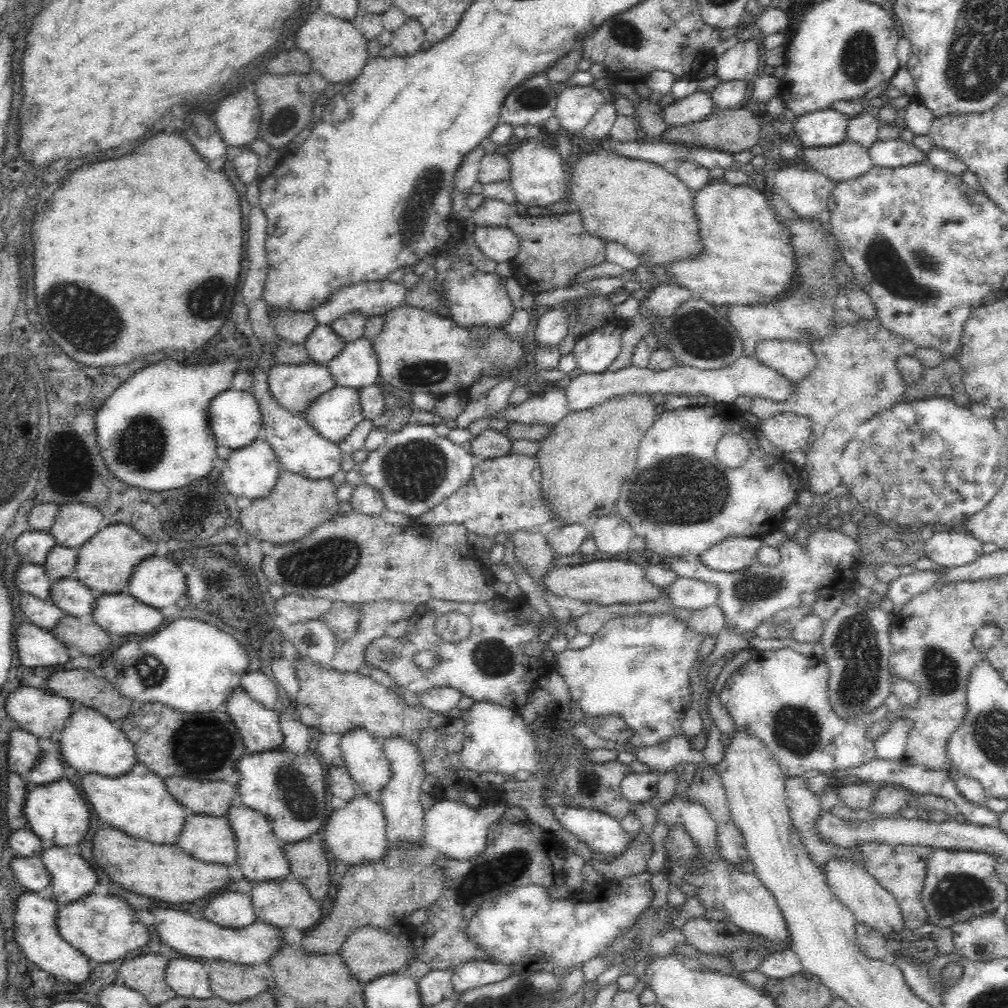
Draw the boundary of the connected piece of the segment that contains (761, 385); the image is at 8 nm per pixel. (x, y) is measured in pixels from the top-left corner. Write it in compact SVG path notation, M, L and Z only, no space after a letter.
M740 356L736 362L724 368L700 370L692 365L676 365L664 371L653 371L647 366L640 368L632 364L623 366L618 370L604 371L601 373L578 372L568 376L561 383L566 397L566 409L569 412L584 411L594 408L610 398L623 394L676 394L686 396L706 395L716 403L734 403L738 396L752 398L769 398L773 401L783 401L789 394L796 392L796 383L786 375L766 366L758 361L755 356Z

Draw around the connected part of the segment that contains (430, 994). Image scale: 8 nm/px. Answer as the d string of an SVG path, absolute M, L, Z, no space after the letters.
M432 969L417 982L424 1006L434 1006L455 992L453 969Z

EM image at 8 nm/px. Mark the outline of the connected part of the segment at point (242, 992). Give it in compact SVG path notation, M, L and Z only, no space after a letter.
M212 959L206 961L210 987L214 996L228 1002L240 1002L268 989L264 978L254 974L251 966Z

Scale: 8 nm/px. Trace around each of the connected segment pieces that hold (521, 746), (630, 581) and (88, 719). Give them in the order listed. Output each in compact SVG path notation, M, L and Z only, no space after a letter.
M480 701L461 711L461 717L465 722L463 745L458 754L462 769L476 775L490 772L513 777L518 771L532 774L538 770L544 771L547 761L538 763L534 735L518 713L496 703Z
M606 558L575 566L556 566L548 572L548 578L544 580L544 585L548 587L550 594L556 597L566 597L598 605L636 604L657 600L661 597L665 598L667 591L646 577L645 567L642 564L632 564L622 558L616 560Z
M82 705L72 712L70 724L61 731L60 741L56 749L61 752L68 764L76 770L84 770L86 774L102 774L106 777L122 777L129 774L139 760L134 743L122 729L114 726L114 721L98 710Z

